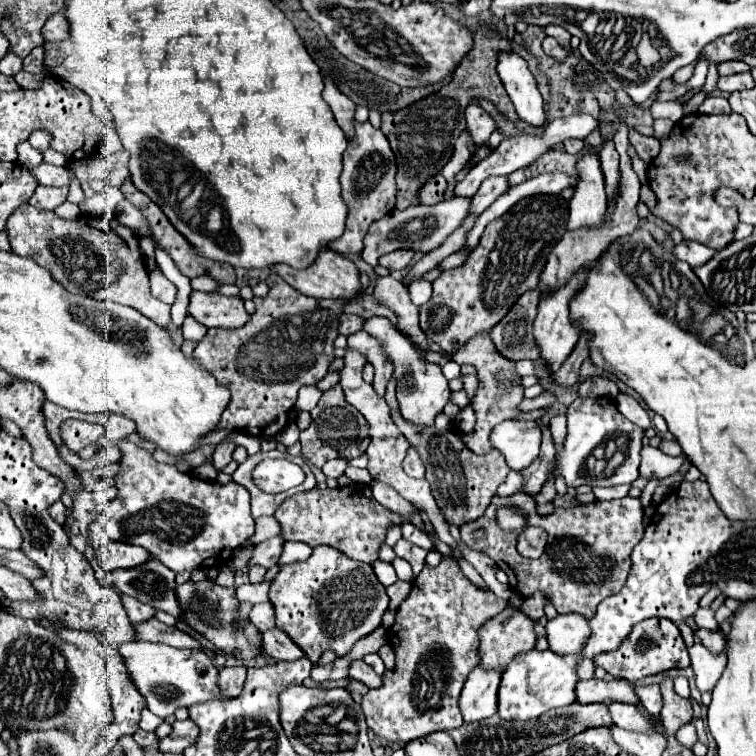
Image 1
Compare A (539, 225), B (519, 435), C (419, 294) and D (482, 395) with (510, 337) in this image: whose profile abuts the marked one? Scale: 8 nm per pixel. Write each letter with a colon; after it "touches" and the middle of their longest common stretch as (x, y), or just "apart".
A: touches (510, 309)
B: apart
C: apart
D: touches (497, 351)

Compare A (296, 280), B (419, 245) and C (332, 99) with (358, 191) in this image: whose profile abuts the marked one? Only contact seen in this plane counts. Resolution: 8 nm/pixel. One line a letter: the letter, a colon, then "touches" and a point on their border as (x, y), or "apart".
A: touches (337, 251)
B: touches (370, 226)
C: touches (354, 132)

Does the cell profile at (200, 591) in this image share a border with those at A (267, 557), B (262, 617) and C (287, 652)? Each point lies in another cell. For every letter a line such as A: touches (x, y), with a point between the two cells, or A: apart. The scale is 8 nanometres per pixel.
A: apart
B: touches (255, 625)
C: touches (261, 643)

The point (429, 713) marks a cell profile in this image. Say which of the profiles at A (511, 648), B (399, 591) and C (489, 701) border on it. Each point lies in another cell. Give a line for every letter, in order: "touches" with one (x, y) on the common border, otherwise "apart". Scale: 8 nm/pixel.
A: touches (478, 633)
B: touches (406, 598)
C: touches (461, 693)

